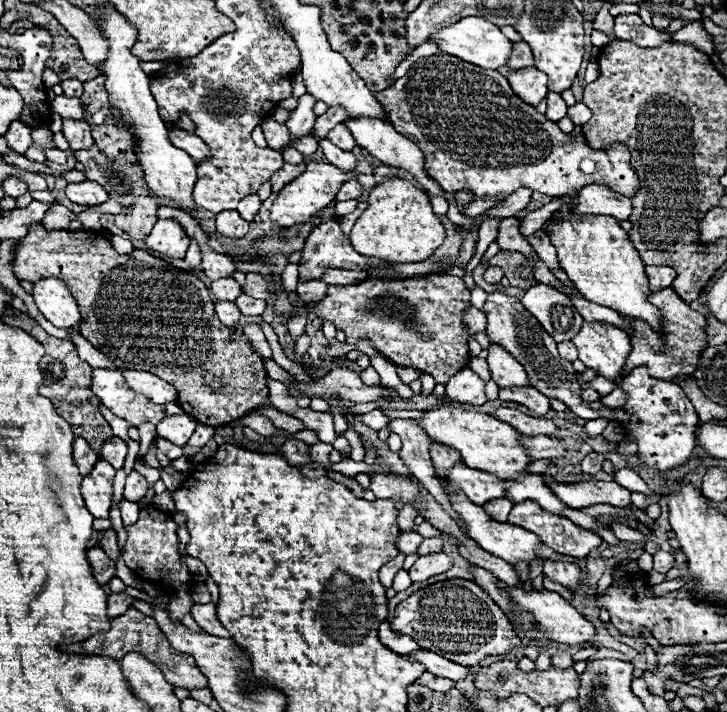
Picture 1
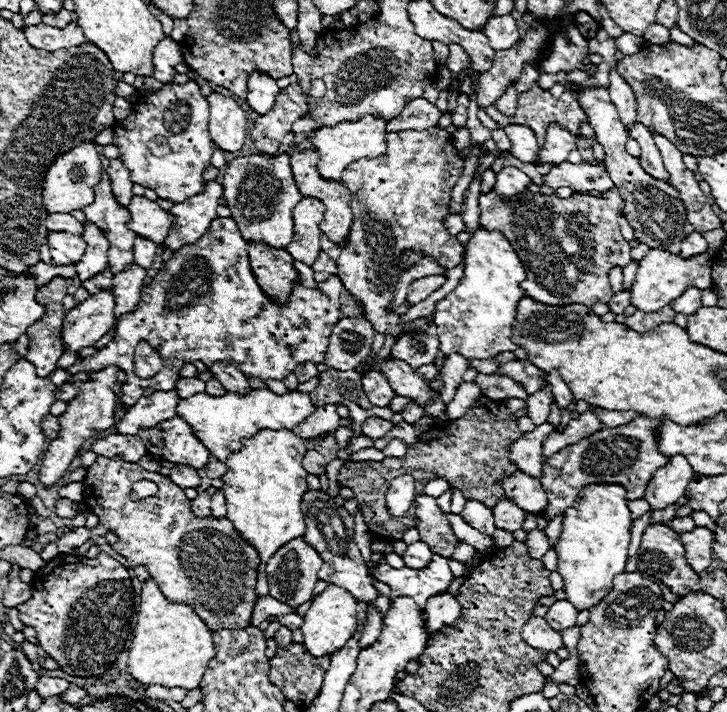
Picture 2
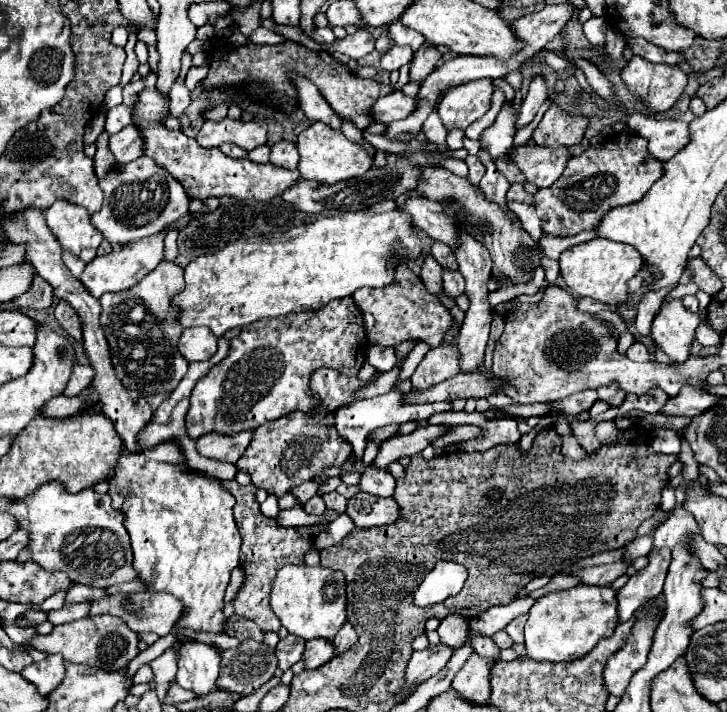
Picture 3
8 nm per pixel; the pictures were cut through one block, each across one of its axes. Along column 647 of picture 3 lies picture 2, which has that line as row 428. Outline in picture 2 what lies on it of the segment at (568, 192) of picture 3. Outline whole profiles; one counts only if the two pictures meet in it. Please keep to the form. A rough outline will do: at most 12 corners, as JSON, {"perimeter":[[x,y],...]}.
{"perimeter":[[180,416],[142,428],[148,454],[204,468],[208,448]]}

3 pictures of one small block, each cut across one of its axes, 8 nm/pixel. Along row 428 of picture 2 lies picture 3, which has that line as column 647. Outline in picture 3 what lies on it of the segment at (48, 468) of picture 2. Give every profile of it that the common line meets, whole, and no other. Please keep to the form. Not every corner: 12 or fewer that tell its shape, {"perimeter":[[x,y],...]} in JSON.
{"perimeter":[[634,56],[620,76],[652,112],[672,108],[688,84],[678,66]]}

